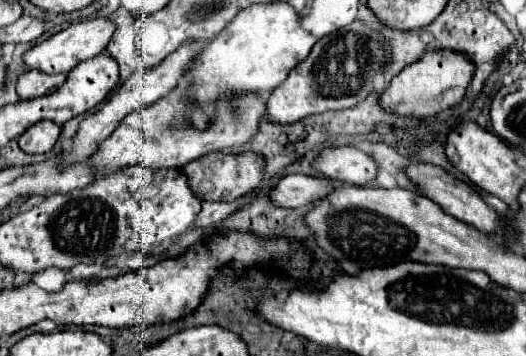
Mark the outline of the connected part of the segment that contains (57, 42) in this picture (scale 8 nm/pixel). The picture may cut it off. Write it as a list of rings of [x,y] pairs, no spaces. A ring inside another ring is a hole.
[[[89,18],[89,20],[81,20],[77,24],[71,24],[69,28],[57,32],[55,36],[43,40],[41,44],[37,44],[35,48],[31,48],[29,52],[23,54],[23,62],[29,68],[37,68],[43,70],[47,74],[57,74],[57,72],[69,72],[71,68],[75,68],[79,62],[89,60],[101,52],[107,50],[107,44],[115,32],[115,22],[111,18]]]

